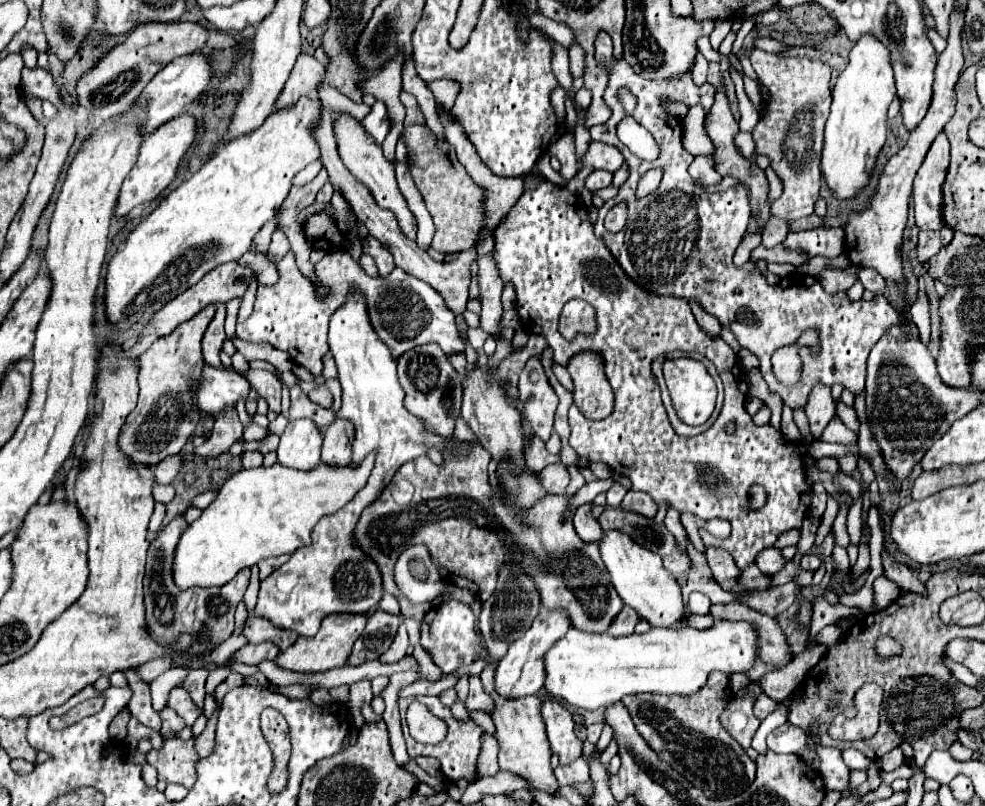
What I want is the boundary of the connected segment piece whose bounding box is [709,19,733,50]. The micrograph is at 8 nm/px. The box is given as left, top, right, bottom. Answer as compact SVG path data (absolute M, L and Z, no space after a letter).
M715 20L715 27L710 38L711 46L714 50L718 50L721 42L725 39L725 37L729 34L732 27L732 21L731 20Z

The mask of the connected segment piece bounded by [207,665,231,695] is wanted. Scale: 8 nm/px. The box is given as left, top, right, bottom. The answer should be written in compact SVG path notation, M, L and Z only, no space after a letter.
M225 665L225 667L219 667L219 669L211 671L211 673L209 673L209 679L207 679L207 693L209 693L209 695L215 695L217 685L219 685L219 683L223 683L223 681L227 679L227 675L229 675L229 673L231 673L231 667L229 667L229 665Z

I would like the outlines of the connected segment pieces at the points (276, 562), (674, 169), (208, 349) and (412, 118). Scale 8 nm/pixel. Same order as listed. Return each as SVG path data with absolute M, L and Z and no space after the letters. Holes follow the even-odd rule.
M281 555L281 557L273 557L273 559L263 559L263 561L259 561L257 565L259 565L259 569L261 569L261 579L269 577L269 575L271 575L277 567L281 567L287 559L289 559L289 555Z
M599 33L595 41L595 57L609 65L609 85L605 91L605 101L609 103L613 115L605 125L591 127L591 137L595 141L609 143L613 147L619 147L619 151L625 155L625 161L631 167L631 175L627 183L619 189L619 195L611 201L607 201L599 209L599 217L595 223L595 235L603 239L615 261L621 265L625 275L633 279L637 285L641 285L645 291L653 295L671 295L687 299L689 303L699 303L707 313L715 315L719 323L727 325L733 335L737 337L739 345L743 349L749 349L753 355L761 361L761 375L767 381L767 385L777 391L785 405L789 407L805 407L807 397L811 393L811 387L815 383L833 385L841 383L853 393L859 393L865 385L865 365L867 355L871 347L879 341L879 335L883 335L883 329L891 327L891 323L899 323L901 313L891 307L883 297L875 297L873 301L857 301L851 303L845 293L829 295L823 291L823 287L817 283L817 279L809 275L795 273L793 277L799 277L799 285L767 285L765 277L757 271L755 261L747 261L743 267L733 265L733 253L737 245L743 239L743 233L747 229L747 221L751 217L751 205L749 205L749 193L743 185L739 185L737 179L727 177L727 191L711 191L709 187L697 183L687 173L687 165L691 165L693 155L689 155L681 145L681 127L679 119L669 119L667 111L659 105L661 97L679 99L687 105L703 105L705 111L711 109L715 91L711 85L695 87L691 73L683 75L683 79L671 79L663 83L653 83L647 79L639 79L627 63L613 61L613 43L607 33ZM627 89L635 95L637 107L633 111L633 117L637 123L647 127L647 131L655 137L655 141L661 145L661 155L657 161L643 161L635 157L619 139L615 133L615 125L625 117L625 109L619 101L619 91ZM653 167L663 169L663 181L659 189L645 199L635 199L637 181L643 173L647 173ZM615 203L627 203L627 225L623 229L623 243L621 243L621 231L609 233L603 227L603 219L609 209L615 207ZM817 327L821 333L821 351L819 355L811 355L807 347L799 349L801 355L801 379L795 385L783 385L777 381L771 369L771 355L785 347L793 345L799 335L809 329Z
M219 303L219 305L217 305L217 323L209 323L209 327L207 327L207 331L205 331L205 337L203 337L203 359L205 359L207 363L211 363L213 367L236 373L233 367L225 368L219 363L219 351L221 351L221 345L223 345L223 341L225 341L223 321L225 321L225 305Z
M401 90L399 97L406 108L406 117L403 125L404 128L416 124L425 125L425 117L423 117L423 113L421 113L421 109L419 109L417 99L415 99L413 95L403 92L403 90Z

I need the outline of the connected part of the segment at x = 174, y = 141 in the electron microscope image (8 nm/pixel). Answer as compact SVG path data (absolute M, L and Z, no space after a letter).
M185 113L181 117L171 119L171 123L165 123L163 127L159 127L159 131L155 131L155 135L147 135L139 147L139 155L137 155L133 169L129 171L129 175L123 181L119 201L113 209L113 215L117 219L125 217L133 207L157 199L167 189L167 185L175 179L181 157L191 147L193 139L195 139L195 121L193 121L193 117L189 117Z

